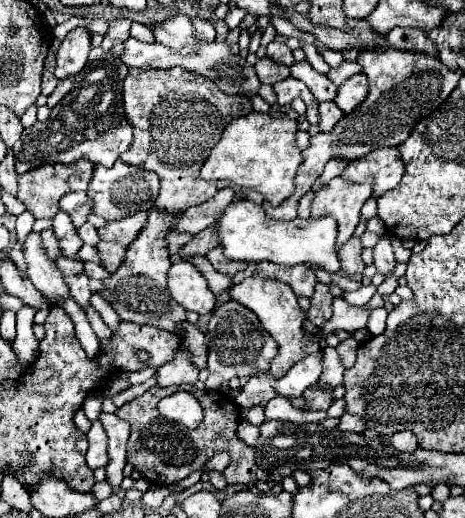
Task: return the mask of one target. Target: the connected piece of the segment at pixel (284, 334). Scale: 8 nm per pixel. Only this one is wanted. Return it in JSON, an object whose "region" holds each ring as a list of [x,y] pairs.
{"region":[[[248,277],[244,279],[240,285],[232,287],[230,297],[238,303],[242,303],[244,307],[248,307],[250,311],[254,311],[260,319],[260,323],[264,325],[264,329],[274,337],[274,341],[278,343],[278,355],[274,357],[272,365],[270,365],[270,373],[280,379],[288,373],[288,369],[298,363],[300,359],[314,355],[314,353],[322,353],[318,341],[304,331],[304,321],[306,321],[306,313],[300,309],[296,295],[292,293],[292,289],[280,281],[274,279],[262,279],[262,277]]]}

